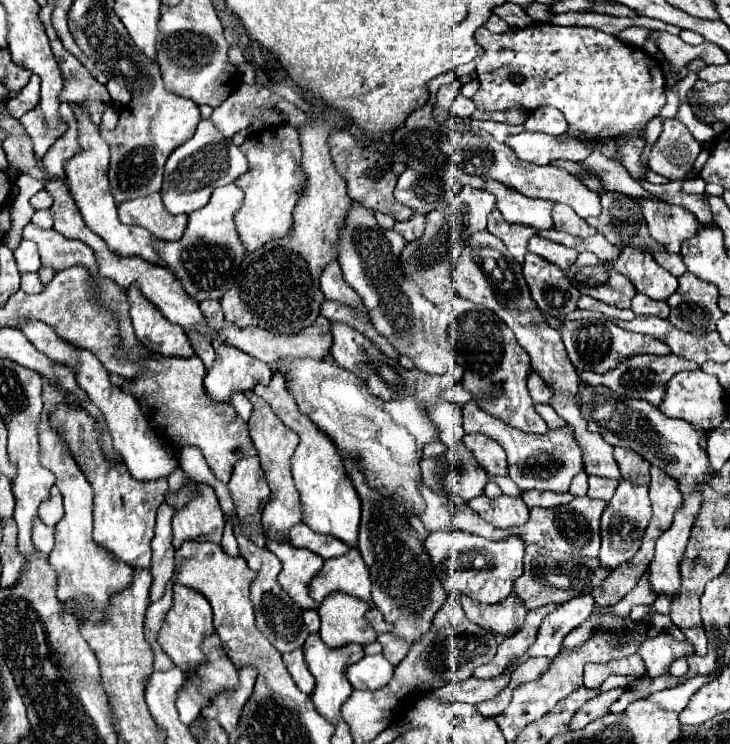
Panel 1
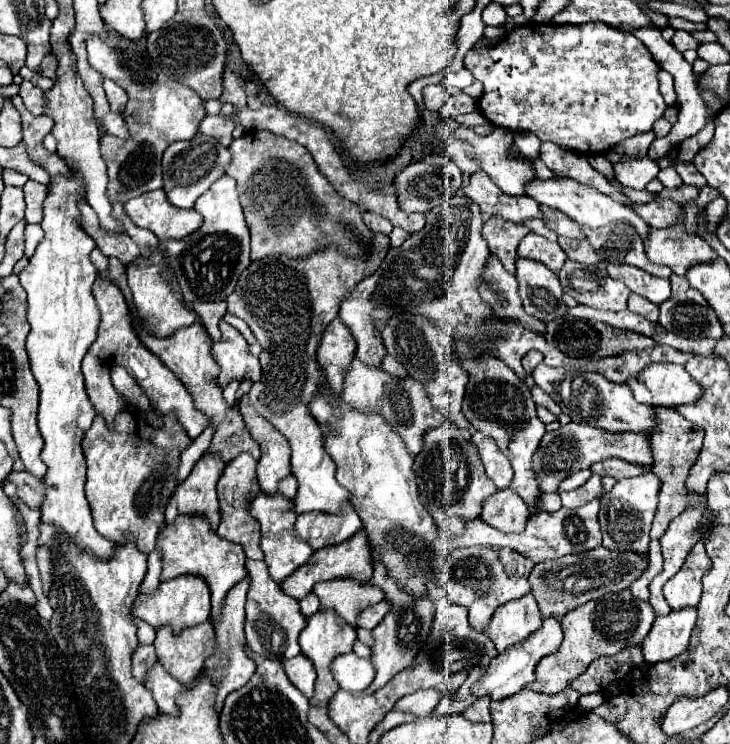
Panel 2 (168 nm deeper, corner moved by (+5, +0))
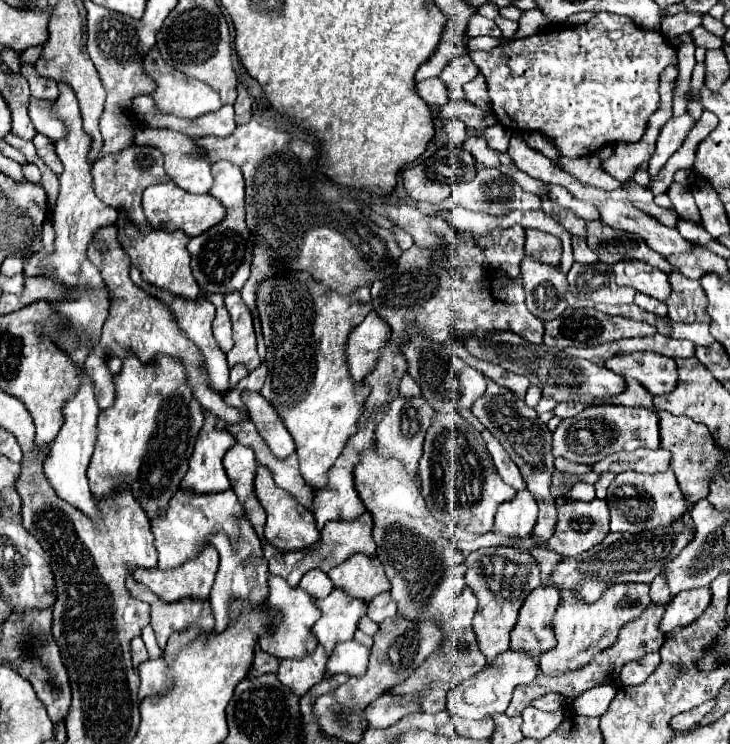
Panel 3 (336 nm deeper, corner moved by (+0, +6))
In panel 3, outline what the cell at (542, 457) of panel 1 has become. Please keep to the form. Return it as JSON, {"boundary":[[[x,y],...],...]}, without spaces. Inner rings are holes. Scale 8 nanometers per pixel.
{"boundary":[[[590,406],[574,418],[566,418],[554,432],[554,456],[564,456],[578,464],[596,464],[618,450],[658,448],[658,414],[644,406]]]}

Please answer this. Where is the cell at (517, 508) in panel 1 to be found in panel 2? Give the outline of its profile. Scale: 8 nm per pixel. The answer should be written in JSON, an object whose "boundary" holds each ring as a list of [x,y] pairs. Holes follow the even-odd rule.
{"boundary":[[[499,490],[483,500],[481,518],[501,532],[521,532],[529,518],[529,508],[511,490]]]}

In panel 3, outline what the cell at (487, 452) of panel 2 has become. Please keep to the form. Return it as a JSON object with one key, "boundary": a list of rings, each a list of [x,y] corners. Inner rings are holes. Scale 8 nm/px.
{"boundary":[[[488,430],[482,432],[482,438],[484,438],[486,446],[488,446],[488,452],[490,452],[490,456],[492,456],[492,460],[494,460],[494,466],[496,466],[498,474],[502,476],[502,480],[504,480],[506,484],[510,484],[514,490],[524,490],[524,488],[526,488],[526,482],[522,480],[518,466],[510,460],[510,456],[508,456],[506,450],[502,448],[502,444],[500,444]]]}

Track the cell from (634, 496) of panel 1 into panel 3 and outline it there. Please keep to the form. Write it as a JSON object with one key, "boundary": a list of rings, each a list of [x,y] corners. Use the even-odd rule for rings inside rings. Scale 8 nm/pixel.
{"boundary":[[[672,470],[660,474],[640,474],[640,472],[622,472],[614,478],[608,488],[606,496],[610,504],[610,530],[612,532],[626,532],[640,528],[656,528],[662,524],[670,524],[670,520],[680,518],[682,514],[690,512],[694,504],[684,500],[684,494],[676,482]]]}

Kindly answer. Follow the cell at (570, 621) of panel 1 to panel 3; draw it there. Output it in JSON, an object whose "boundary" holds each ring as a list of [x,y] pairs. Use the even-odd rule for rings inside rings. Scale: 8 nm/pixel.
{"boundary":[[[512,650],[504,652],[502,656],[498,656],[498,664],[488,664],[482,672],[452,688],[448,694],[446,710],[450,716],[456,714],[460,718],[470,718],[470,720],[482,720],[486,716],[502,714],[510,704],[510,696],[514,688],[518,684],[530,684],[530,680],[534,680],[536,674],[538,674],[538,660],[530,660]]]}

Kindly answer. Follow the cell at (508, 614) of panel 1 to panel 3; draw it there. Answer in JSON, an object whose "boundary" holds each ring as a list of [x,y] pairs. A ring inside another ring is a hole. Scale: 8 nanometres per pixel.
{"boundary":[[[538,586],[526,598],[518,624],[510,634],[510,648],[514,652],[522,652],[528,658],[536,658],[542,652],[550,650],[554,644],[554,628],[552,618],[556,608],[560,606],[560,592],[558,588],[542,588]]]}

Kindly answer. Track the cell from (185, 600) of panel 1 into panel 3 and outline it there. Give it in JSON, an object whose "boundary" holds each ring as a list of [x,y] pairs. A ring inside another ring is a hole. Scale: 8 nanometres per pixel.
{"boundary":[[[204,544],[202,552],[198,552],[198,556],[194,560],[184,562],[180,568],[174,568],[174,570],[136,568],[134,578],[140,584],[148,586],[158,598],[162,598],[166,602],[176,602],[176,600],[182,600],[182,598],[208,598],[210,588],[214,584],[216,570],[218,570],[218,552],[216,552],[216,548],[212,544]]]}

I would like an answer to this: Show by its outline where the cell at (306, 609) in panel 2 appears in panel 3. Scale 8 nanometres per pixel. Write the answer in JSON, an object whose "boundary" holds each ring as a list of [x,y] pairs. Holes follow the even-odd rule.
{"boundary":[[[316,568],[312,572],[306,572],[306,576],[300,580],[300,588],[306,590],[312,598],[326,598],[334,590],[334,584],[326,572],[320,572]]]}

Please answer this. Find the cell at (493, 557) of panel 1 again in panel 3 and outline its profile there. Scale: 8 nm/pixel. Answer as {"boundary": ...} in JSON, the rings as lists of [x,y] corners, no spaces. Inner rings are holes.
{"boundary":[[[488,548],[476,554],[468,554],[466,558],[466,586],[474,588],[480,604],[474,616],[474,634],[478,638],[478,646],[486,656],[488,664],[492,664],[500,654],[510,650],[510,632],[516,626],[518,610],[522,608],[526,596],[540,586],[538,564],[530,560],[528,552],[520,548]]]}

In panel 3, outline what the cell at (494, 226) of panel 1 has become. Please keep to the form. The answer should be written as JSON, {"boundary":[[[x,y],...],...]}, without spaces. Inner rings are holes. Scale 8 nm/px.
{"boundary":[[[520,226],[492,230],[482,242],[482,248],[490,268],[498,268],[510,278],[518,278],[520,262],[524,258],[524,230]]]}

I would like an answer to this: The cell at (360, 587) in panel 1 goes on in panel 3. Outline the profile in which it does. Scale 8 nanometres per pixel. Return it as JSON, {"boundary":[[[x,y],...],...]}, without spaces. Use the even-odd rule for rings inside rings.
{"boundary":[[[364,512],[360,518],[356,520],[332,520],[332,522],[326,522],[326,528],[322,528],[320,532],[320,540],[310,544],[310,548],[302,548],[302,550],[292,550],[292,552],[286,552],[286,550],[278,550],[274,548],[272,544],[268,544],[266,540],[262,542],[262,548],[264,548],[264,558],[268,560],[268,566],[270,566],[270,572],[274,576],[280,576],[284,578],[290,586],[298,586],[298,582],[302,580],[302,576],[312,570],[312,568],[320,568],[324,572],[332,570],[334,566],[342,564],[344,560],[348,560],[352,554],[356,552],[362,552],[362,554],[368,554],[368,556],[374,556],[376,554],[376,542],[372,538],[372,514],[370,512]]]}

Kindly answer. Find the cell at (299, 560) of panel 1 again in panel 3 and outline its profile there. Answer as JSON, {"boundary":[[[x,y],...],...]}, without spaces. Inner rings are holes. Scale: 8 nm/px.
{"boundary":[[[258,464],[254,488],[256,488],[256,496],[258,496],[260,504],[264,506],[266,514],[268,514],[264,534],[272,546],[276,546],[280,550],[300,550],[300,548],[314,544],[320,538],[320,532],[316,528],[316,518],[310,514],[310,510],[304,508],[302,504],[298,504],[298,500],[290,492],[278,488],[272,478],[272,472],[262,464]]]}

